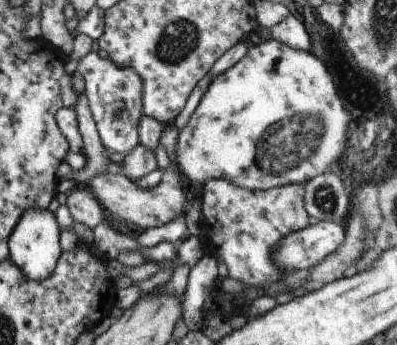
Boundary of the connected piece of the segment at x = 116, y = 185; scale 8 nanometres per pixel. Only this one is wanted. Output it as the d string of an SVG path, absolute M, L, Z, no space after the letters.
M163 127L161 137L159 137L160 144L165 149L166 155L169 160L168 167L162 171L159 183L153 189L141 189L136 186L132 181L129 181L122 175L97 175L95 179L84 181L86 187L93 193L93 197L101 203L105 212L116 220L126 221L133 225L137 225L141 229L153 229L160 225L169 223L175 217L185 217L185 207L190 203L186 199L185 193L181 189L181 181L183 177L181 171L177 169L174 162L174 152L177 142L177 129L176 127Z

